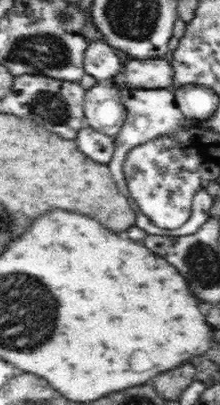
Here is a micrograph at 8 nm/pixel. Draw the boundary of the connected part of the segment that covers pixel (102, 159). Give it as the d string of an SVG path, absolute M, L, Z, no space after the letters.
M93 127L82 128L77 135L78 149L96 163L107 165L115 152L114 137L97 132Z

